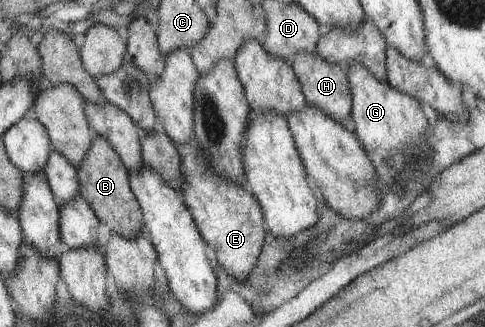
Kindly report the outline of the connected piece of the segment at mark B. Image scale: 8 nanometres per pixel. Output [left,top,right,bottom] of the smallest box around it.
[77,136,144,240]

